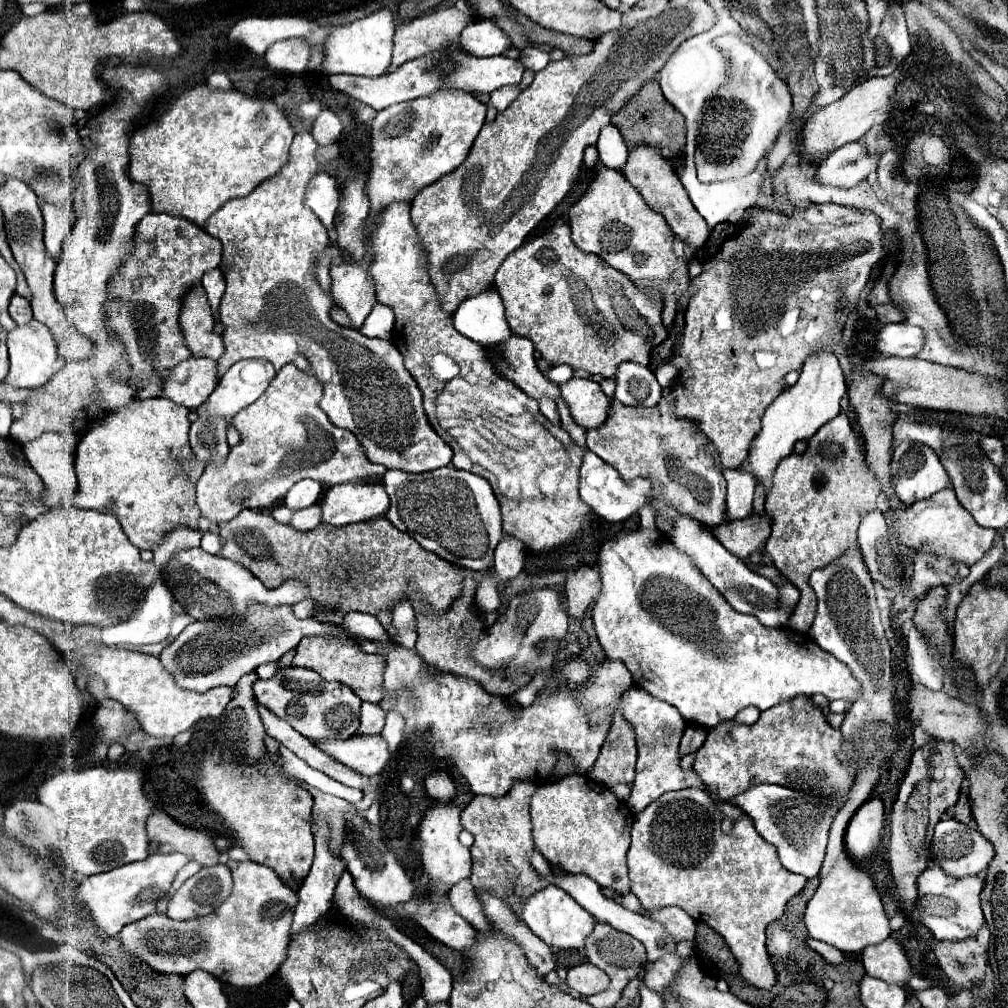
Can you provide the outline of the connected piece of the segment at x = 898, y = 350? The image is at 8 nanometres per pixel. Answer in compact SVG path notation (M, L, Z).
M905 322L885 324L877 338L877 350L887 356L917 356L917 352L925 344L925 334L919 326L911 326Z

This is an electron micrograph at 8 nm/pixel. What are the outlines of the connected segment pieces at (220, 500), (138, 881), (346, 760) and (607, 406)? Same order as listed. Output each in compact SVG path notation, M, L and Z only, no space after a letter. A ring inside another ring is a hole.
M287 364L277 372L261 398L233 418L231 424L239 430L241 442L231 448L225 462L205 466L197 482L197 506L211 524L229 522L245 508L273 506L302 479L337 486L347 482L361 484L377 476L381 478L387 472L383 464L367 460L363 444L349 430L329 422L317 404L321 394L321 384L309 372Z
M181 852L173 854L151 854L149 858L141 862L131 862L125 866L119 866L115 870L87 876L79 888L77 896L81 904L91 912L91 918L95 924L109 936L117 936L123 926L137 922L153 912L157 912L157 902L169 894L175 874L189 862L189 858Z
M355 734L349 740L329 740L317 746L337 762L369 776L381 774L391 758L389 746L379 734L375 736Z
M571 378L561 386L561 394L569 404L573 420L589 430L601 426L611 410L611 400L601 392L601 386L587 378Z

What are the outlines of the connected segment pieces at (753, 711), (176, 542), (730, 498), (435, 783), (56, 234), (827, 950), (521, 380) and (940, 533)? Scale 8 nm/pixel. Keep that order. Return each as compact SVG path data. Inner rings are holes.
M745 708L733 720L737 724L755 724L759 720L759 714L761 714L761 710L757 710L757 708Z
M179 526L179 528L175 528L175 532L169 532L167 546L175 546L175 552L177 550L183 550L183 548L193 548L193 546L199 546L201 536L203 536L201 530L193 530L193 528L187 528L187 526Z
M723 470L727 480L727 516L731 520L750 515L750 495L753 493L753 475L739 470Z
M445 770L427 776L427 780L425 780L425 788L427 788L427 794L431 796L431 798L435 798L435 800L443 800L443 802L453 800L455 794L457 794L454 780L451 778L451 774L445 772Z
M41 200L41 212L45 218L45 248L51 254L51 258L59 260L61 244L73 228L73 210L69 204L59 206Z
M809 938L807 944L809 944L815 952L819 952L829 964L845 964L845 962L847 962L845 954L843 954L841 950L837 950L835 946L831 946L831 944L825 944L825 942L819 942L819 940L813 940L813 938Z
M511 334L505 342L487 348L489 360L503 378L515 382L531 398L549 396L557 400L559 386L547 382L547 378L539 372L533 352L535 352L533 342L517 334Z
M945 488L933 494L931 498L925 498L915 502L913 506L907 506L905 514L901 514L901 530L897 530L897 518L891 518L893 514L889 514L889 510L885 510L885 516L889 522L889 530L897 534L897 540L903 546L917 550L923 544L929 544L933 554L949 558L953 562L965 562L967 566L973 566L975 562L979 562L993 548L993 542L999 536L997 530L983 528L975 522L975 518L959 504L953 488Z

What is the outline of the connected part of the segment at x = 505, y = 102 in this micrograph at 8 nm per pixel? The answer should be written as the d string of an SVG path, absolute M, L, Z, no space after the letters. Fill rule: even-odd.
M503 86L501 88L501 98L499 98L499 110L505 110L517 96L519 96L519 86Z

